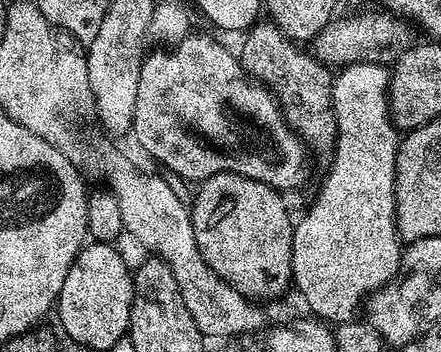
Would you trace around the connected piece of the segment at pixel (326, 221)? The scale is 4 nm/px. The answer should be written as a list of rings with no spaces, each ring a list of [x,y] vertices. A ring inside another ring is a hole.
[[[347,64],[344,68],[340,69],[334,75],[333,78],[333,109],[335,110],[335,122],[337,123],[337,144],[332,150],[331,159],[333,159],[333,165],[329,168],[329,173],[325,176],[325,181],[321,184],[321,189],[317,192],[317,197],[313,200],[313,205],[305,212],[305,217],[302,220],[296,221],[293,229],[293,279],[292,283],[295,288],[301,291],[301,296],[305,299],[305,304],[310,308],[314,317],[320,318],[326,322],[332,322],[334,325],[344,324],[346,320],[352,320],[358,315],[357,311],[362,311],[363,305],[366,303],[368,297],[372,296],[378,288],[382,288],[385,284],[389,283],[390,280],[394,279],[402,271],[403,268],[403,241],[401,235],[397,233],[397,211],[395,210],[395,162],[397,161],[397,148],[401,145],[401,136],[399,135],[399,129],[393,122],[392,115],[389,110],[389,74],[390,69],[384,64]]]

